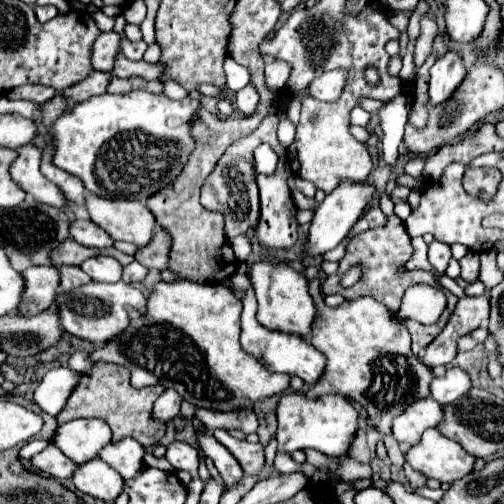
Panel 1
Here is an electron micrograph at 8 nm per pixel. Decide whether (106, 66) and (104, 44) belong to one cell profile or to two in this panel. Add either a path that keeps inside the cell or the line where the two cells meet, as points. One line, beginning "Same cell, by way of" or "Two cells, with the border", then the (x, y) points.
Same cell, by way of (96, 55)

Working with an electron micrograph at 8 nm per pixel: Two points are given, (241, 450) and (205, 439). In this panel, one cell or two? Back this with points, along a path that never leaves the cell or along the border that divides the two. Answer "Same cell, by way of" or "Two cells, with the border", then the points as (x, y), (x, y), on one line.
Two cells, with the border (211, 432), (212, 436), (220, 444), (223, 444), (240, 463), (245, 475)

